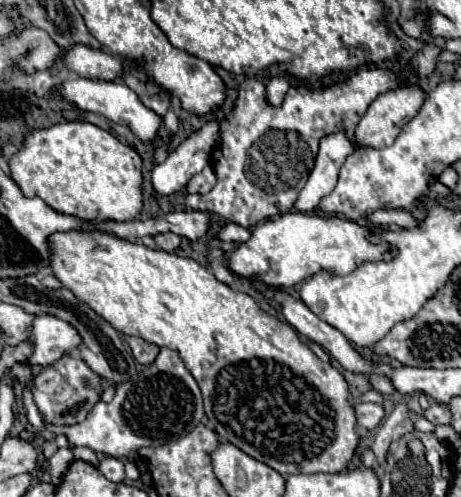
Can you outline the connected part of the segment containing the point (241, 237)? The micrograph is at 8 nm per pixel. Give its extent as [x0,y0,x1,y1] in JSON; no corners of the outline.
[216,221,250,243]

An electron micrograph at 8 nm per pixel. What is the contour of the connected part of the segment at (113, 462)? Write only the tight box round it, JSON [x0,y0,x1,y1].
[96,457,124,481]

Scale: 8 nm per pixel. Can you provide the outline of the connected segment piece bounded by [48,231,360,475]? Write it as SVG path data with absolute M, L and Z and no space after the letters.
M68 231L68 233L54 233L50 239L50 251L52 251L52 269L54 275L62 281L62 285L66 289L70 289L80 301L88 303L98 315L102 315L116 331L124 333L124 335L136 335L142 337L146 343L158 345L158 347L168 347L172 351L176 351L180 355L180 359L184 361L186 369L192 373L192 377L196 379L202 395L204 395L204 411L208 417L208 425L218 433L218 437L226 443L236 445L240 451L244 451L246 455L254 457L256 461L272 467L274 471L282 473L282 475L296 475L296 473L340 473L344 469L350 467L350 461L360 445L360 435L356 433L356 413L350 401L350 391L348 391L348 383L342 377L342 373L332 365L326 363L322 359L318 359L300 339L298 333L288 325L282 323L280 319L268 315L266 311L262 311L256 301L242 293L242 291L234 291L230 289L226 283L218 281L206 267L198 265L194 259L188 257L178 257L174 253L166 253L160 249L148 249L144 245L136 245L132 241L126 239L118 239L112 237L108 233L100 233L100 231Z

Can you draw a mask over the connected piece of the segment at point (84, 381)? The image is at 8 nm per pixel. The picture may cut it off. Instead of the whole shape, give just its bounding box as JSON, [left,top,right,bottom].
[32,353,102,425]

